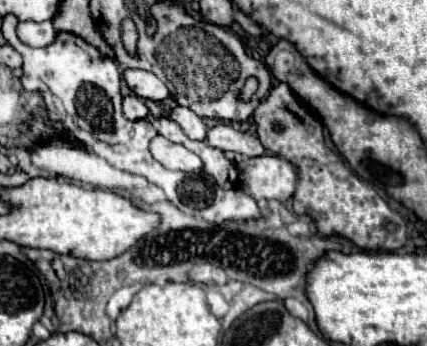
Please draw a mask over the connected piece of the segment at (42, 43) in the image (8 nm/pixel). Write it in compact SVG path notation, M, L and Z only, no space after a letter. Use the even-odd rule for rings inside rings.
M22 21L16 29L22 43L30 47L46 47L56 37L56 29L52 27L52 21L36 23L36 21Z

